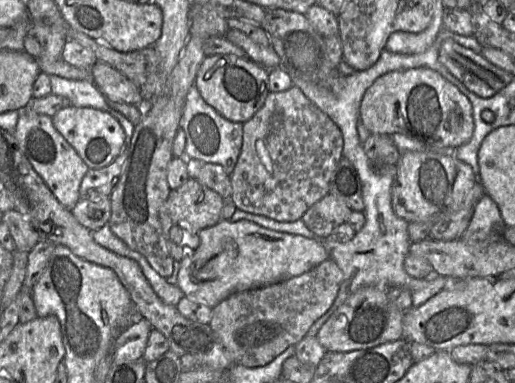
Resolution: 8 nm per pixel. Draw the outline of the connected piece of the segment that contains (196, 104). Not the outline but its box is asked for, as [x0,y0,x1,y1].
[180,85,243,176]

